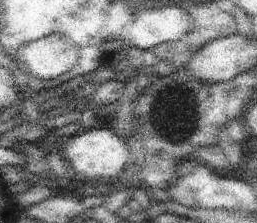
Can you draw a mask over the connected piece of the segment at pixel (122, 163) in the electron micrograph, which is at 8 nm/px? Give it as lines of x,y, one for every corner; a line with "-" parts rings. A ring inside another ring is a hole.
96,125
91,129
85,129
82,134
71,135
66,139
61,153
69,167
75,168
77,174
88,176
89,180
100,178
101,182
106,178
115,180
116,176
124,171
135,157
130,152
125,138
119,132
113,132
109,125

